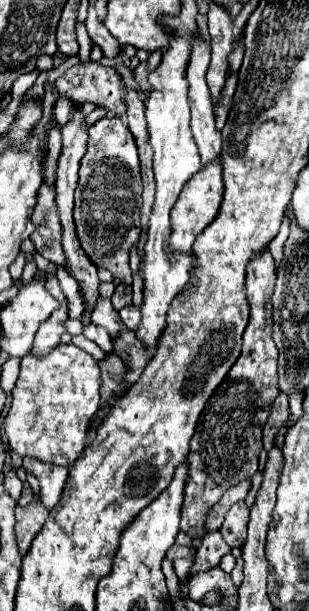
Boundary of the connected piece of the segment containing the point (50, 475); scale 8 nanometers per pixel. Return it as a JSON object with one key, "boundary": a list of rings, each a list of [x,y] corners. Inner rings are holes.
{"boundary":[[[31,456],[23,458],[23,468],[27,472],[33,472],[33,476],[41,482],[41,502],[47,508],[53,508],[59,502],[61,492],[67,484],[69,470],[67,468],[57,468],[57,464],[33,460]]]}

